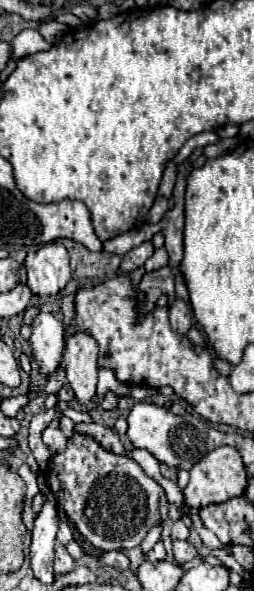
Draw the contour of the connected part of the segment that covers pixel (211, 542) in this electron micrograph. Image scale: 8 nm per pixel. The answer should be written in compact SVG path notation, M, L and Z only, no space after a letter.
M189 507L189 517L193 519L193 523L195 523L195 531L199 533L201 541L203 541L203 545L205 545L207 549L221 549L221 547L223 547L223 543L215 537L215 533L211 533L209 529L203 527L201 519L197 517L197 509L191 509L191 507Z

